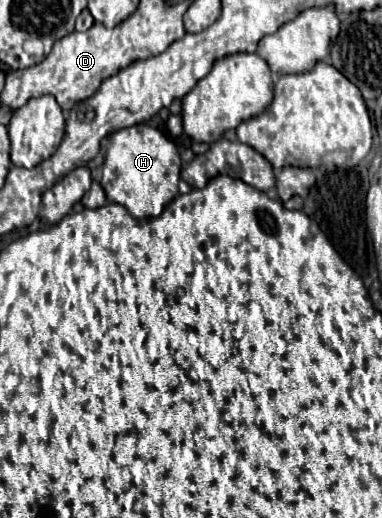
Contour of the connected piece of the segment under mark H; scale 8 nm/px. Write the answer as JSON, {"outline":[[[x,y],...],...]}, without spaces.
{"outline":[[[141,123],[109,137],[101,187],[107,201],[123,205],[133,217],[157,217],[167,203],[177,197],[177,183],[181,171],[181,157],[173,141],[169,141],[161,131]]]}

